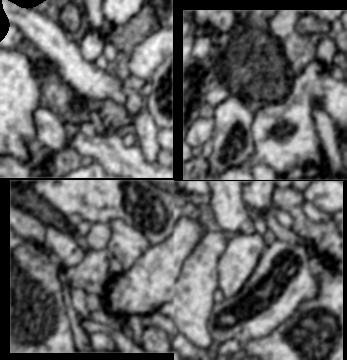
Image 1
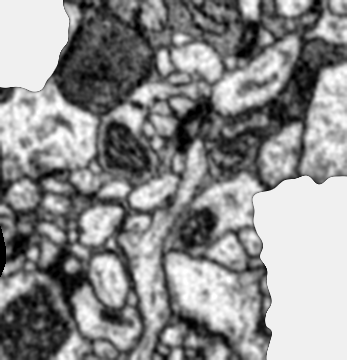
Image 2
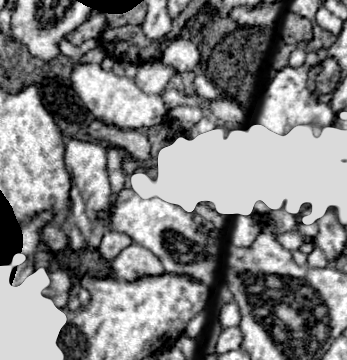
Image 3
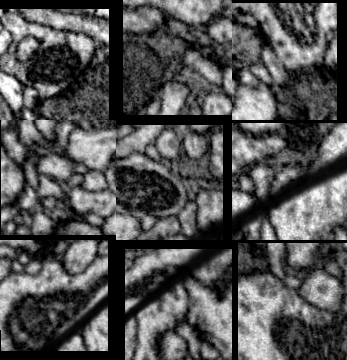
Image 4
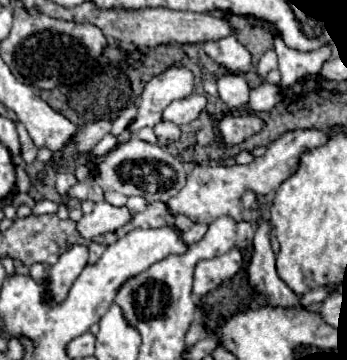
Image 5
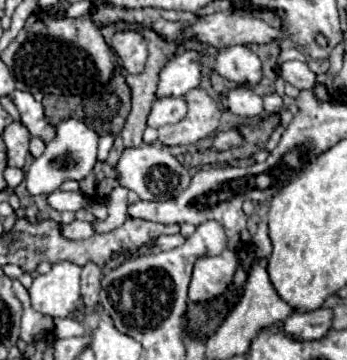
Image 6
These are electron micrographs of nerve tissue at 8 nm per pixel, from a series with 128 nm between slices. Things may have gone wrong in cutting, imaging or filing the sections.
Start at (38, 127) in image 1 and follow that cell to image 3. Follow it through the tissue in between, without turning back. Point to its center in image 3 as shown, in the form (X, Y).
(89, 193)

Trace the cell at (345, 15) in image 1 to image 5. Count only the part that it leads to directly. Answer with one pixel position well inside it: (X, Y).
(3, 22)

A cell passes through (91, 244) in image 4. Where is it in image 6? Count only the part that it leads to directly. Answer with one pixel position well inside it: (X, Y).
(58, 294)

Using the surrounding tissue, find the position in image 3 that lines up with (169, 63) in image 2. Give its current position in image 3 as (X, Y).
(194, 69)

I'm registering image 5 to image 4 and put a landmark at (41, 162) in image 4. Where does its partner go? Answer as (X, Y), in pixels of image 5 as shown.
(34, 158)

